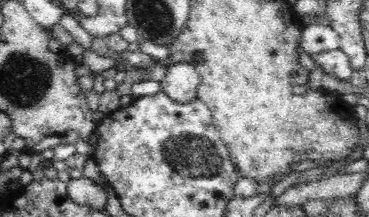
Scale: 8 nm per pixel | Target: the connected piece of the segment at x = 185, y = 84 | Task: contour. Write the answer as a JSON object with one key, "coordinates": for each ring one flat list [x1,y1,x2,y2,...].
{"coordinates":[[189,63,170,64,167,66,164,79,159,84,170,99,188,103,197,98,200,72]]}

